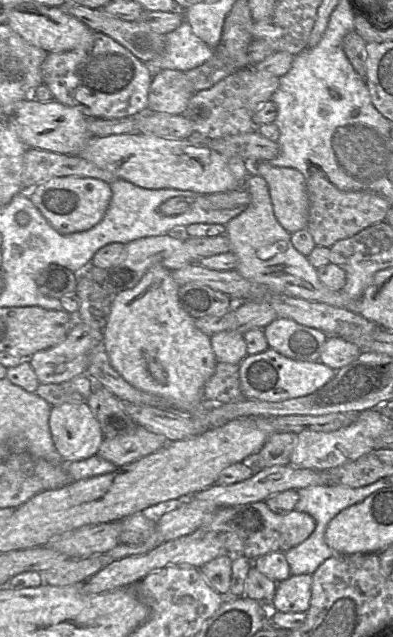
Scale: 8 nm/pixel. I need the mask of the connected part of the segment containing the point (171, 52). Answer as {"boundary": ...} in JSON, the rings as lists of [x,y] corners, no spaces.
{"boundary":[[[188,21],[166,34],[167,45],[158,58],[145,63],[153,71],[172,69],[182,72],[197,68],[215,54],[204,41],[196,36]]]}

